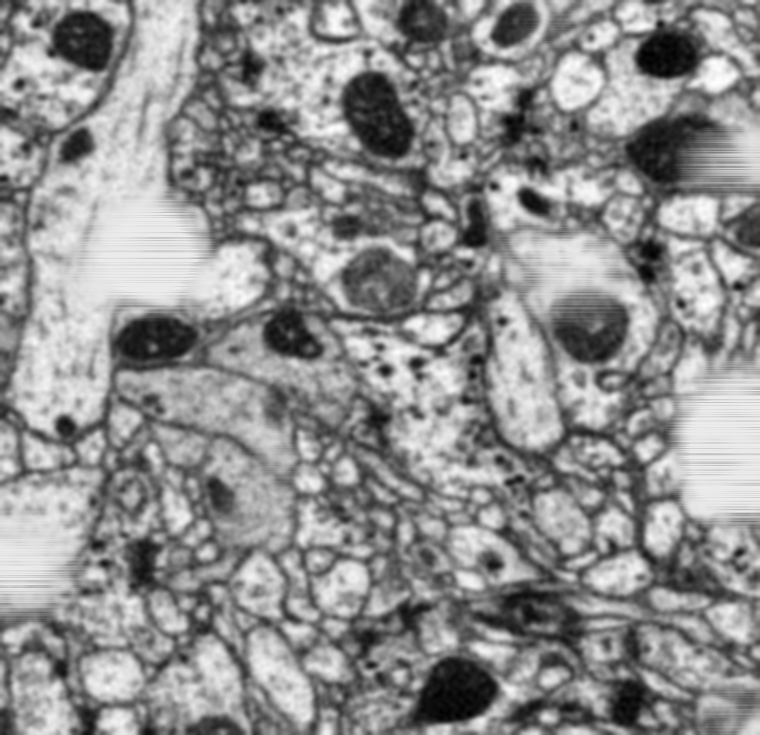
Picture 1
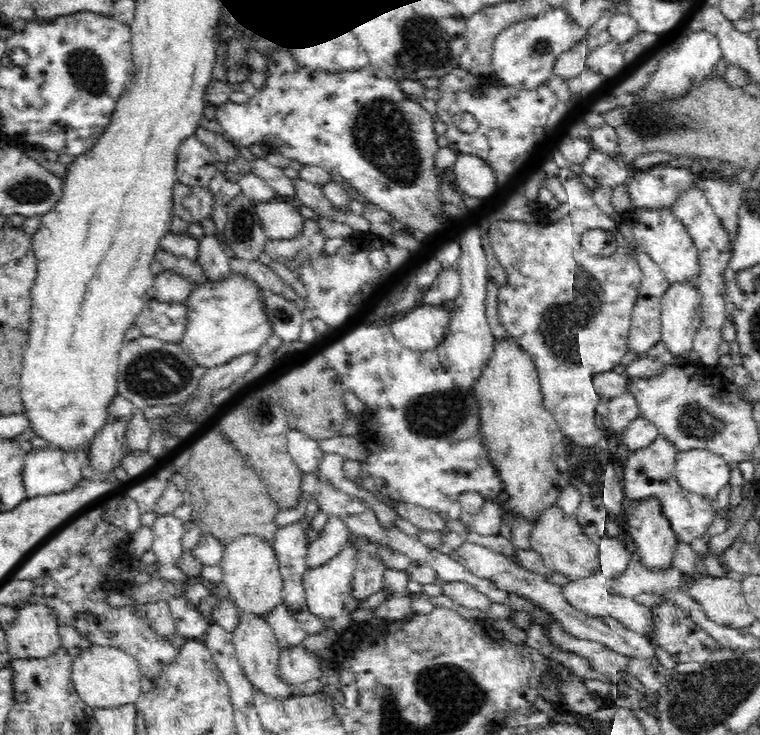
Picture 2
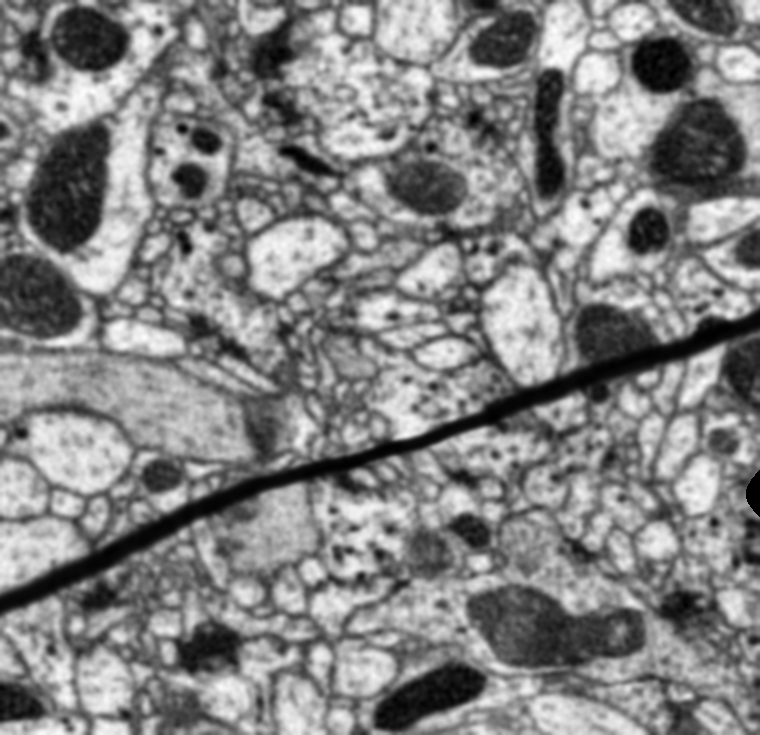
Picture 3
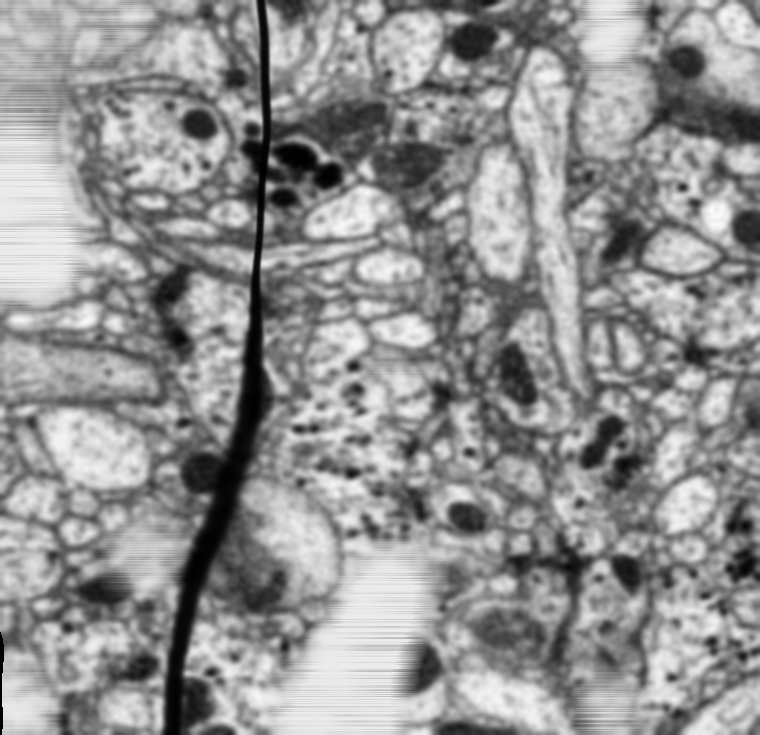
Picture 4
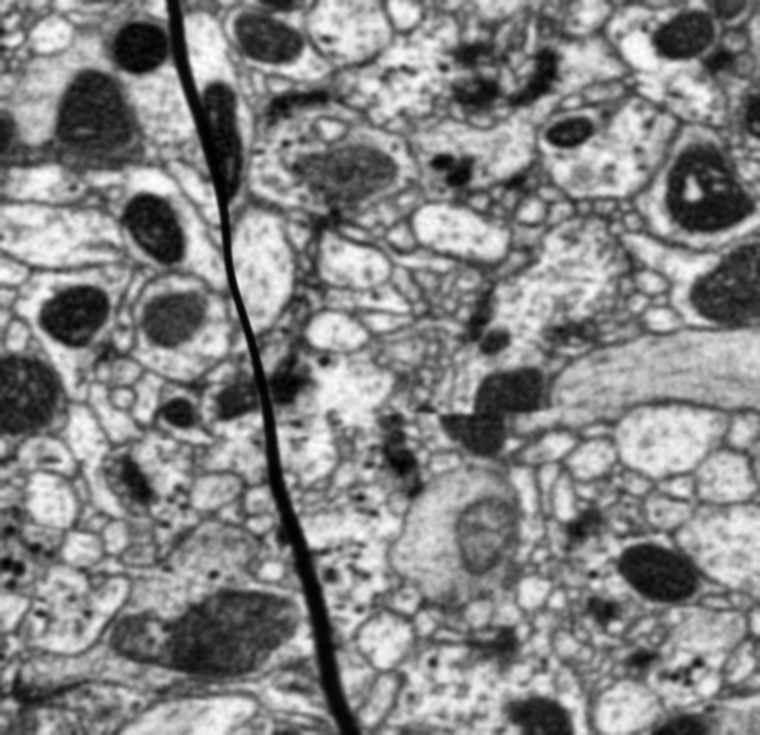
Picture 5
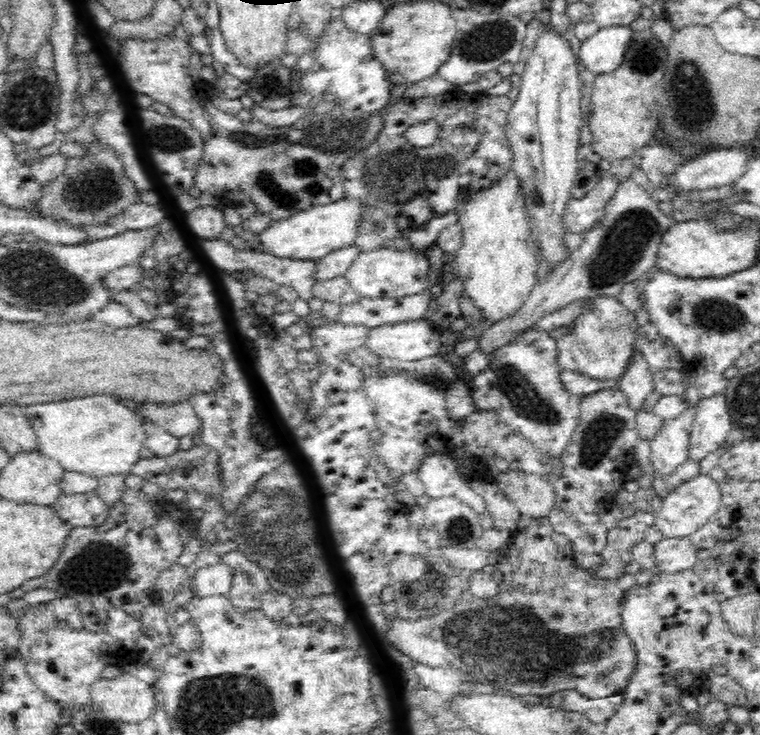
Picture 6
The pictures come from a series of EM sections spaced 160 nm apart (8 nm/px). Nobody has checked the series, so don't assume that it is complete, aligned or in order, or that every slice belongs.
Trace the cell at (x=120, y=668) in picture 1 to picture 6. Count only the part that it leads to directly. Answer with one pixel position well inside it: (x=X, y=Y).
(x=125, y=699)

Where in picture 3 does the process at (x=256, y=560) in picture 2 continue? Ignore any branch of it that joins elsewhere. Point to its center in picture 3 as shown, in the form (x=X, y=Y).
(x=246, y=590)

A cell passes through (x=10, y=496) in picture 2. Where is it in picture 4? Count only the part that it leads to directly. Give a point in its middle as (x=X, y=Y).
(x=39, y=498)

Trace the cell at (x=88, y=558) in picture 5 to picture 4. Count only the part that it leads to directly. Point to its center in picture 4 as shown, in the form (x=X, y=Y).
(x=688, y=549)

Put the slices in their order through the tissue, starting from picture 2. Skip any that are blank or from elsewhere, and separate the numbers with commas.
2, 1, 3, 5, 6, 4

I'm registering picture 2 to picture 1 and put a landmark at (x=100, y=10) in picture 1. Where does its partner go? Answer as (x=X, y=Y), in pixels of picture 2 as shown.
(x=106, y=32)

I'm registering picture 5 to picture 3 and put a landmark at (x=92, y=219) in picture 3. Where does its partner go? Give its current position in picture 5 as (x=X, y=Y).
(x=683, y=210)

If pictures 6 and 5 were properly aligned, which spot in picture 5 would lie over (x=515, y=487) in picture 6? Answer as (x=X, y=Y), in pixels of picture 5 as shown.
(x=235, y=480)

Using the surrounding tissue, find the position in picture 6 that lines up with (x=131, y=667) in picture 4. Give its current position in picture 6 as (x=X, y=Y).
(x=128, y=656)

